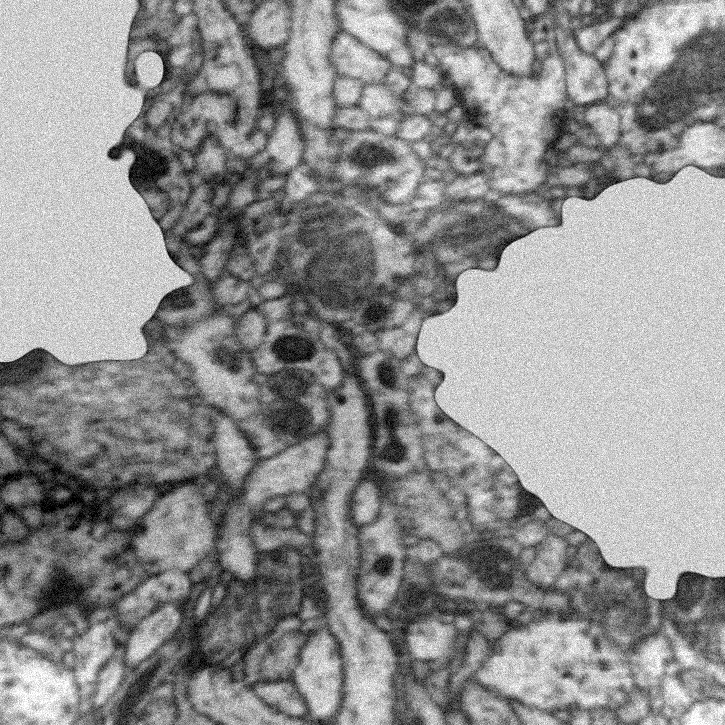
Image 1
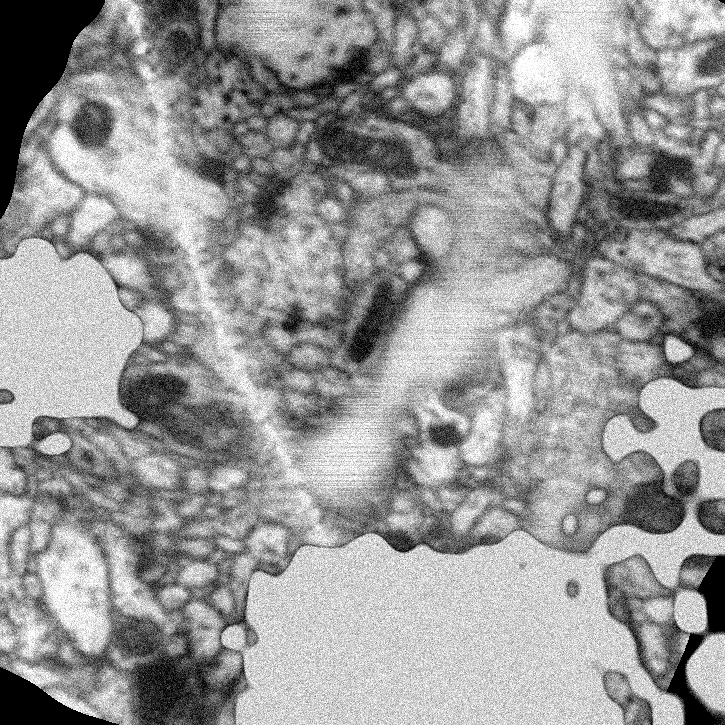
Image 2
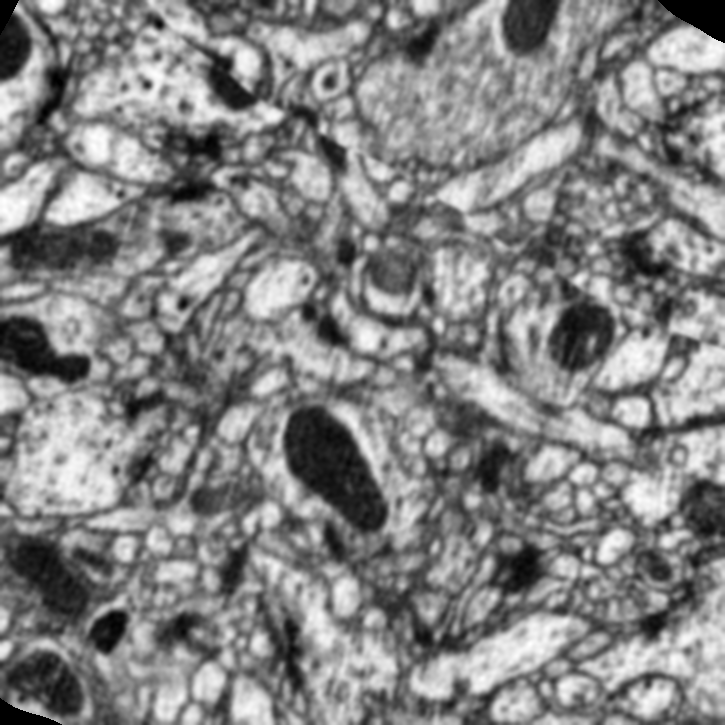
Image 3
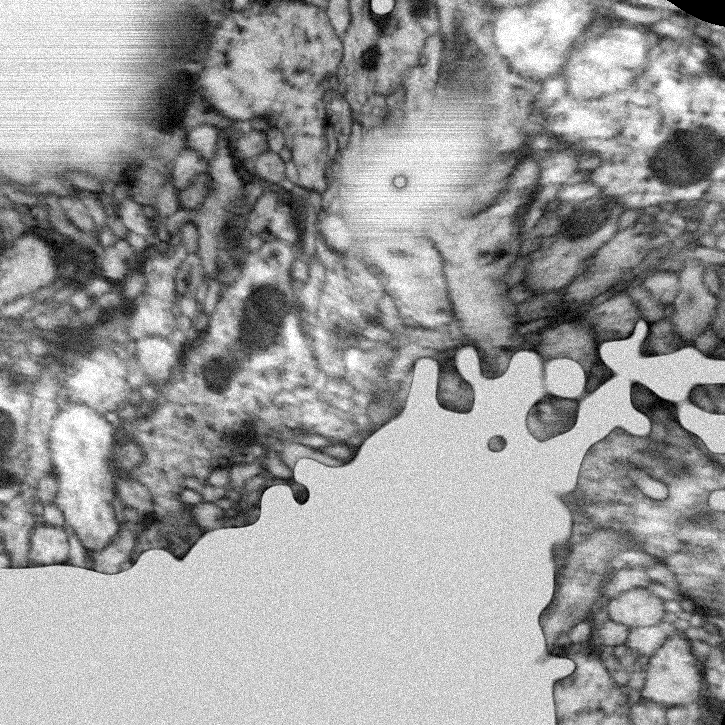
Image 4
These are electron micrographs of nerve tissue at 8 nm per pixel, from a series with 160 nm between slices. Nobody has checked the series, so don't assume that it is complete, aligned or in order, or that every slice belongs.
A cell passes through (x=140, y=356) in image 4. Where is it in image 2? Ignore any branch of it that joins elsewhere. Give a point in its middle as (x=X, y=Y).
(x=149, y=321)

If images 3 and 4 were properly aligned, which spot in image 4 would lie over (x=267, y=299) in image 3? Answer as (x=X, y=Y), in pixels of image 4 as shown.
(x=390, y=261)

